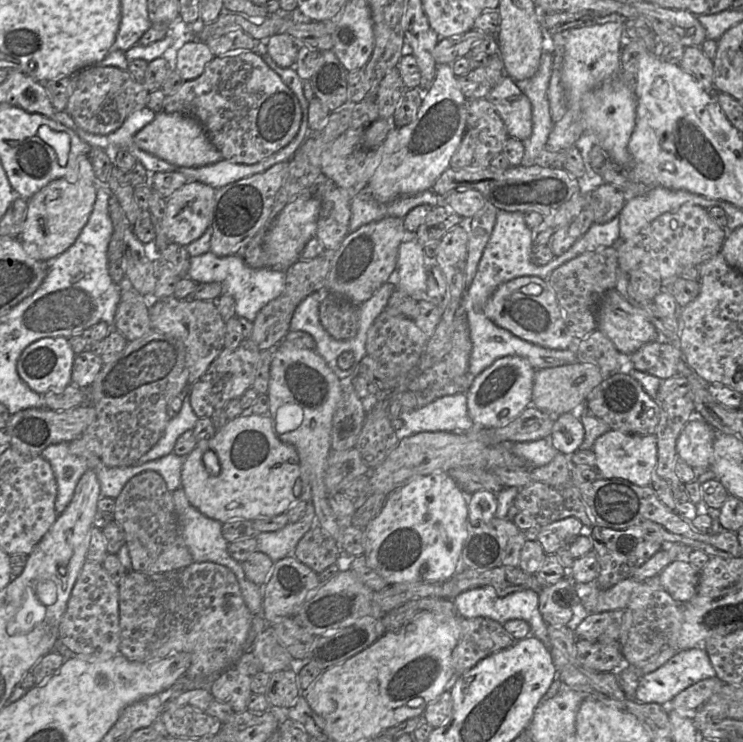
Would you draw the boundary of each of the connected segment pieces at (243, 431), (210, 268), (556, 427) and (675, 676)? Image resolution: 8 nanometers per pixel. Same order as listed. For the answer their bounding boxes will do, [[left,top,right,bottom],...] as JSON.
[[181,410,311,524],[186,251,286,323],[550,412,584,456],[633,647,716,704]]

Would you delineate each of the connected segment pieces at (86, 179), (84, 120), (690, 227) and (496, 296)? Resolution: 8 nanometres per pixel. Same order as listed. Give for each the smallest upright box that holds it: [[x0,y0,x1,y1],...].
[[20,156,96,262],[65,65,149,135],[615,204,727,281],[484,276,579,348]]

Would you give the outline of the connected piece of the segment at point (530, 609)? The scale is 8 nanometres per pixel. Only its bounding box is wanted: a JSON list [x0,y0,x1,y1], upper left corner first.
[452,586,550,650]

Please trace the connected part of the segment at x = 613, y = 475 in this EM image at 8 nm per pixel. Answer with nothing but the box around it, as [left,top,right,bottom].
[592,429,657,486]

